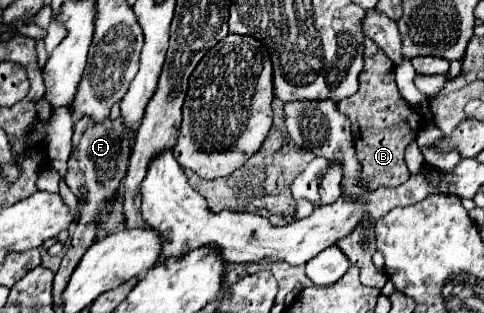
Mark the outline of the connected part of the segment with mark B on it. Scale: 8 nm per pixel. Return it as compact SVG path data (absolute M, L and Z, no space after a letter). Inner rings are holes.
M365 39L363 57L365 65L359 75L359 91L337 103L337 111L341 111L351 121L353 141L362 166L361 185L368 189L397 187L407 181L405 151L413 141L417 141L423 117L401 95L395 83L395 67L385 51L381 51L371 39Z

